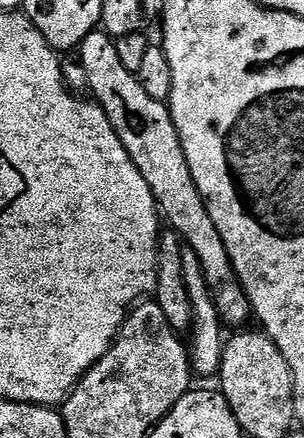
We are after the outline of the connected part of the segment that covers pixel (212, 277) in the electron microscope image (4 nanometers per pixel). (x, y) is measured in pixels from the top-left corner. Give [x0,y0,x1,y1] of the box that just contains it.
[78,33,253,326]

